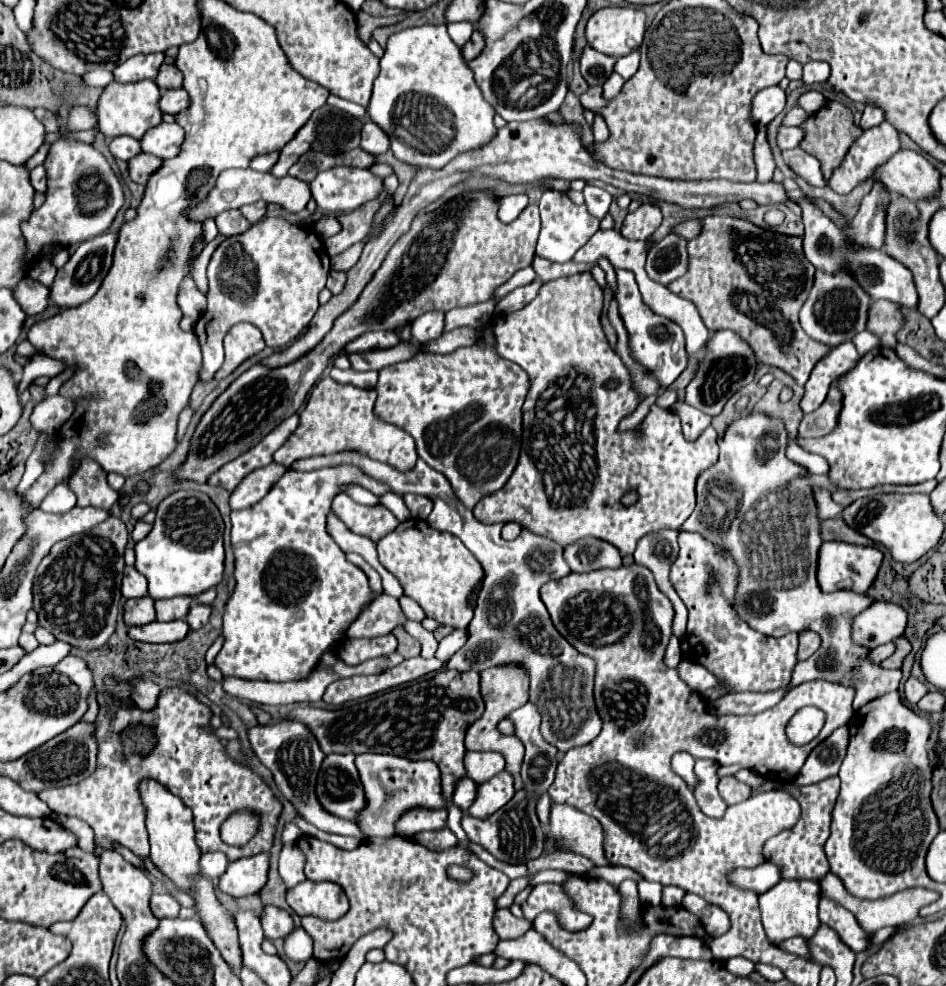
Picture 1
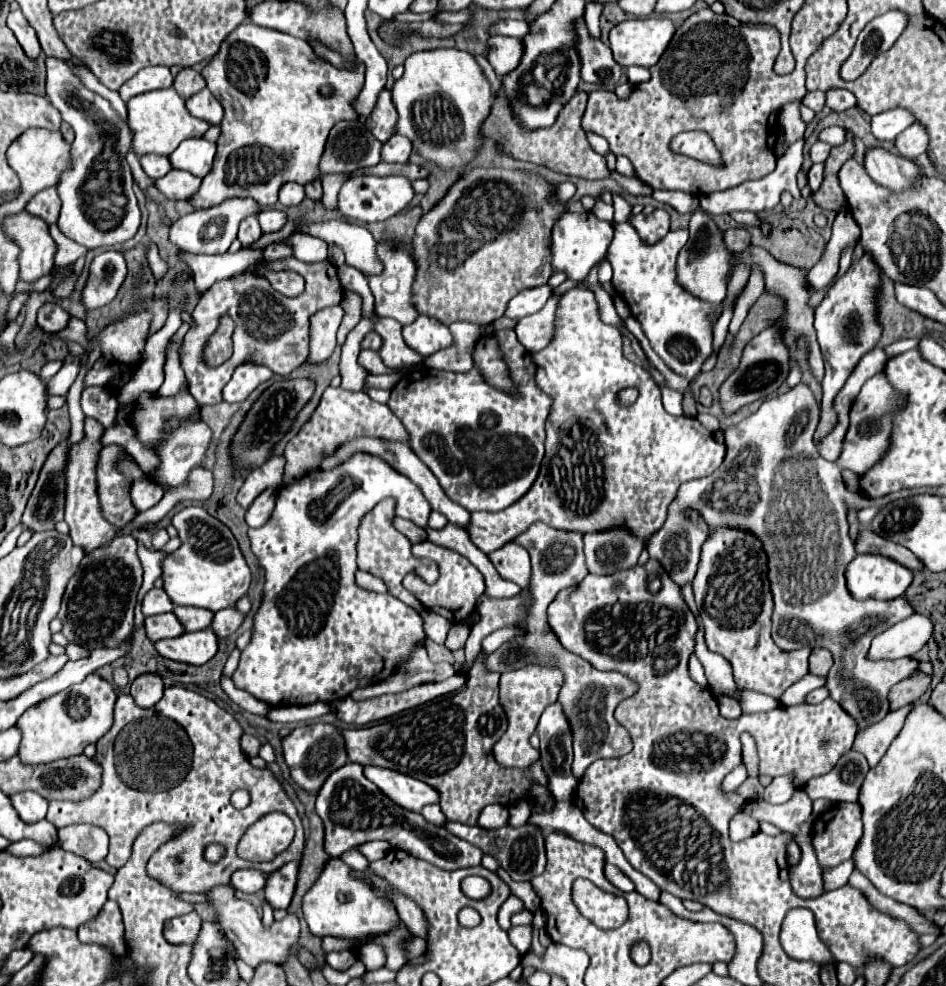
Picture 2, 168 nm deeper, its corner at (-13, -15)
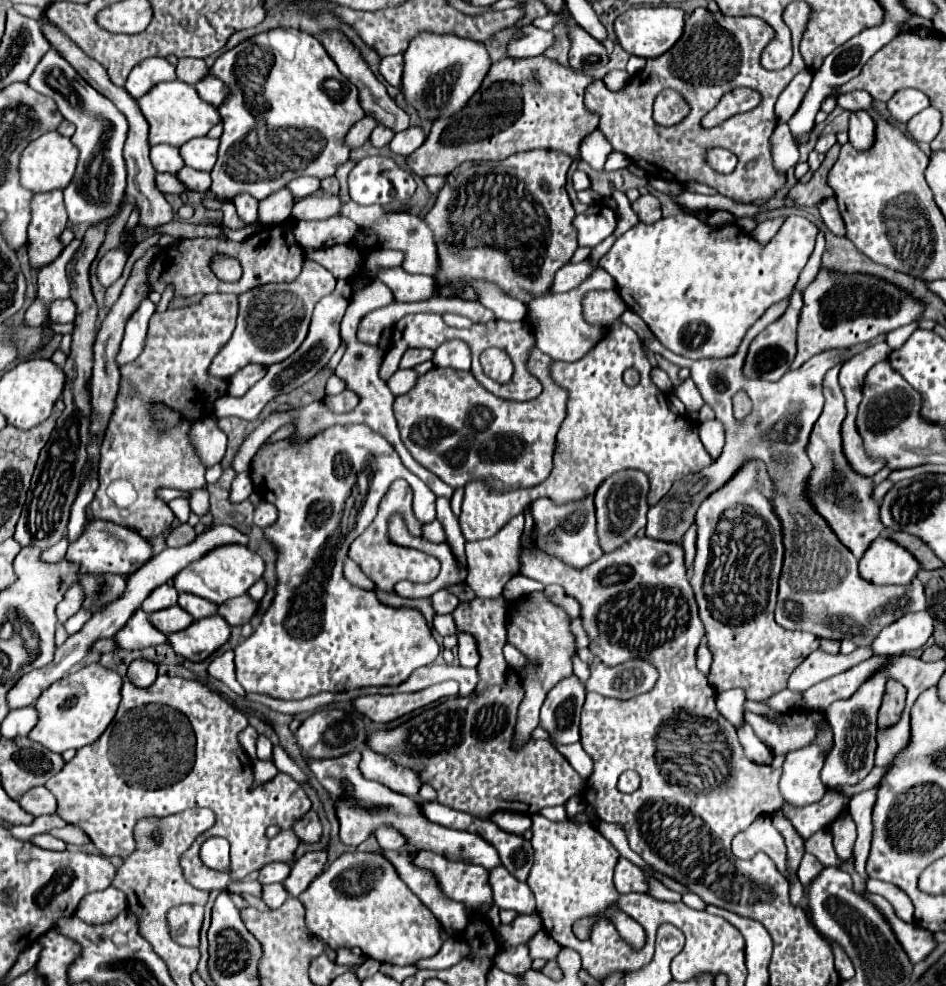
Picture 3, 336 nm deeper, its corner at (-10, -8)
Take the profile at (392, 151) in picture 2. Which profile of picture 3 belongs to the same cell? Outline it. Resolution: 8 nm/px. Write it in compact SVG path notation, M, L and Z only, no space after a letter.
M408 127L406 131L400 131L394 135L394 139L388 143L390 151L396 155L410 155L424 143L424 133L420 127Z

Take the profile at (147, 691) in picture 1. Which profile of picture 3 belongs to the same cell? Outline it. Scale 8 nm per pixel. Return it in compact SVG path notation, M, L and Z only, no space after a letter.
M136 659L132 661L132 665L128 667L128 679L130 683L146 689L150 687L158 677L158 667L152 663L152 661L146 661L146 659Z

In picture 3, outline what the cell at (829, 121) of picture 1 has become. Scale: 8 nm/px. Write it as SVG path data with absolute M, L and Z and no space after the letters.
M836 143L828 153L826 153L826 159L824 163L820 165L820 169L814 173L814 177L810 179L810 183L806 185L794 185L790 191L788 191L788 199L794 201L796 207L812 207L812 205L818 205L822 203L824 199L830 199L834 197L834 189L830 189L828 181L826 181L826 175L828 171L832 169L834 161L838 159L838 153L840 153L840 145Z

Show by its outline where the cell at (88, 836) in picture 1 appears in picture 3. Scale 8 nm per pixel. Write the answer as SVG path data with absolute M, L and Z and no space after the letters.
M66 825L66 827L62 827L62 829L52 829L50 833L52 833L54 837L58 837L58 839L62 839L64 843L72 843L72 845L78 845L78 847L90 843L90 837L88 837L82 829L72 827L72 825Z

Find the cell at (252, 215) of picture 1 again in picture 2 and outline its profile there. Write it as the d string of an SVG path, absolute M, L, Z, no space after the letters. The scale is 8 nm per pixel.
M263 208L257 214L257 218L259 218L263 232L277 232L287 222L287 214L283 210L277 210L277 208Z

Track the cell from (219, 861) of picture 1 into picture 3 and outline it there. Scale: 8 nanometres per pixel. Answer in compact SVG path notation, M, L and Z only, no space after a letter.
M268 863L260 869L260 875L258 875L258 881L262 885L268 885L268 883L278 883L278 881L284 881L290 873L290 865L288 863Z

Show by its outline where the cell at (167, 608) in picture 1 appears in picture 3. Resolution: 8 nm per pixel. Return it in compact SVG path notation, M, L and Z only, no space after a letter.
M180 593L178 605L182 609L186 609L194 617L194 621L204 619L204 617L210 617L210 615L214 615L218 611L218 607L212 601L206 601L206 599L196 597L196 595L190 595L190 593Z

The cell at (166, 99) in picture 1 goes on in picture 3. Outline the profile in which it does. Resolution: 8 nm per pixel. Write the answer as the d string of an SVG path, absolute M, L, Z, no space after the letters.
M212 75L204 77L202 81L198 81L196 91L198 91L202 101L206 101L206 103L210 103L214 107L218 107L224 101L224 97L228 95L226 85L218 77L212 77Z

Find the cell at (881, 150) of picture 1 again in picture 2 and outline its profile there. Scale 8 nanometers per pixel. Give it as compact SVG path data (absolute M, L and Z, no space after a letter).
M919 122L911 124L907 130L903 130L897 140L895 140L895 146L899 150L901 156L907 156L907 158L917 158L919 154L923 154L929 146L929 134L927 134L927 128Z

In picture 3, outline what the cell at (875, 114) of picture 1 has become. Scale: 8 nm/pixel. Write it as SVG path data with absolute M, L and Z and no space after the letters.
M902 89L898 91L888 103L888 113L894 121L898 123L906 123L910 121L916 113L920 113L922 109L926 109L930 105L930 101L926 99L926 95L918 89Z

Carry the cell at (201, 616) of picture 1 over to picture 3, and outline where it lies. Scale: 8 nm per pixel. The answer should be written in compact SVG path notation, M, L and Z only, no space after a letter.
M240 595L240 597L234 597L226 603L222 603L218 607L218 615L222 615L226 619L226 623L234 627L234 625L248 623L254 617L256 609L258 609L256 601L252 601L248 595Z

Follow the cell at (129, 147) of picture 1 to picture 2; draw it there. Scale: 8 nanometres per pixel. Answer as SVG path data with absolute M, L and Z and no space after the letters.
M149 154L149 156L141 156L141 166L147 172L147 176L151 178L161 178L165 176L173 166L169 164L167 156L157 156L157 154Z

